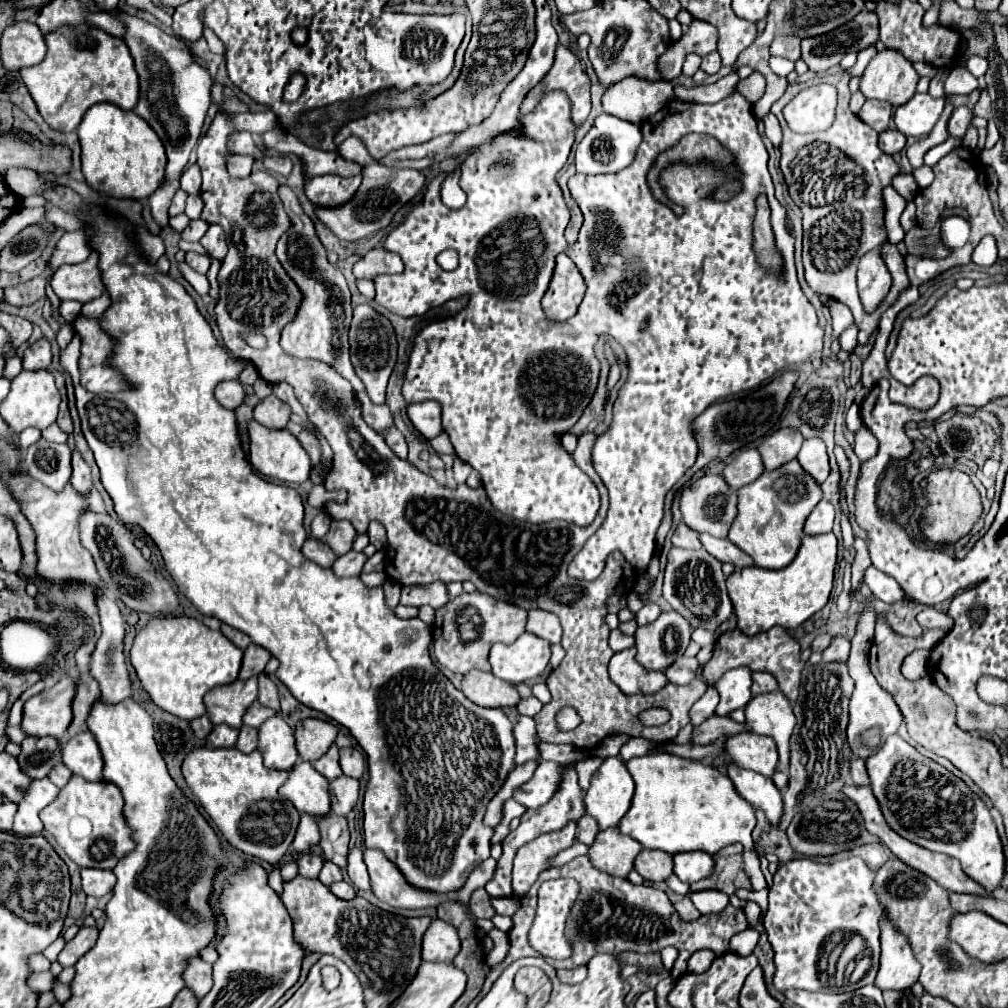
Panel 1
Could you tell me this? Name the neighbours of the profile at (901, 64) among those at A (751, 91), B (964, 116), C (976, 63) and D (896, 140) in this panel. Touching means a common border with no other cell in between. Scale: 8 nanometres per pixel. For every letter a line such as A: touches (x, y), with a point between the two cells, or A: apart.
A: apart
B: apart
C: apart
D: apart

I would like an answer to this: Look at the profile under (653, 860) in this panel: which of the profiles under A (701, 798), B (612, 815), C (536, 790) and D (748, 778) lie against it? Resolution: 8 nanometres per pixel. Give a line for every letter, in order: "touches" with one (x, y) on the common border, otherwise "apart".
A: touches (659, 849)
B: apart
C: apart
D: apart

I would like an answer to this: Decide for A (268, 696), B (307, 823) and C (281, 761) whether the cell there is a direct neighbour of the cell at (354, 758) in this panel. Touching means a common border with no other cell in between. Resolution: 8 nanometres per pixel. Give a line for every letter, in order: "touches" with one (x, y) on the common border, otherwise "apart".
A: apart
B: apart
C: apart

